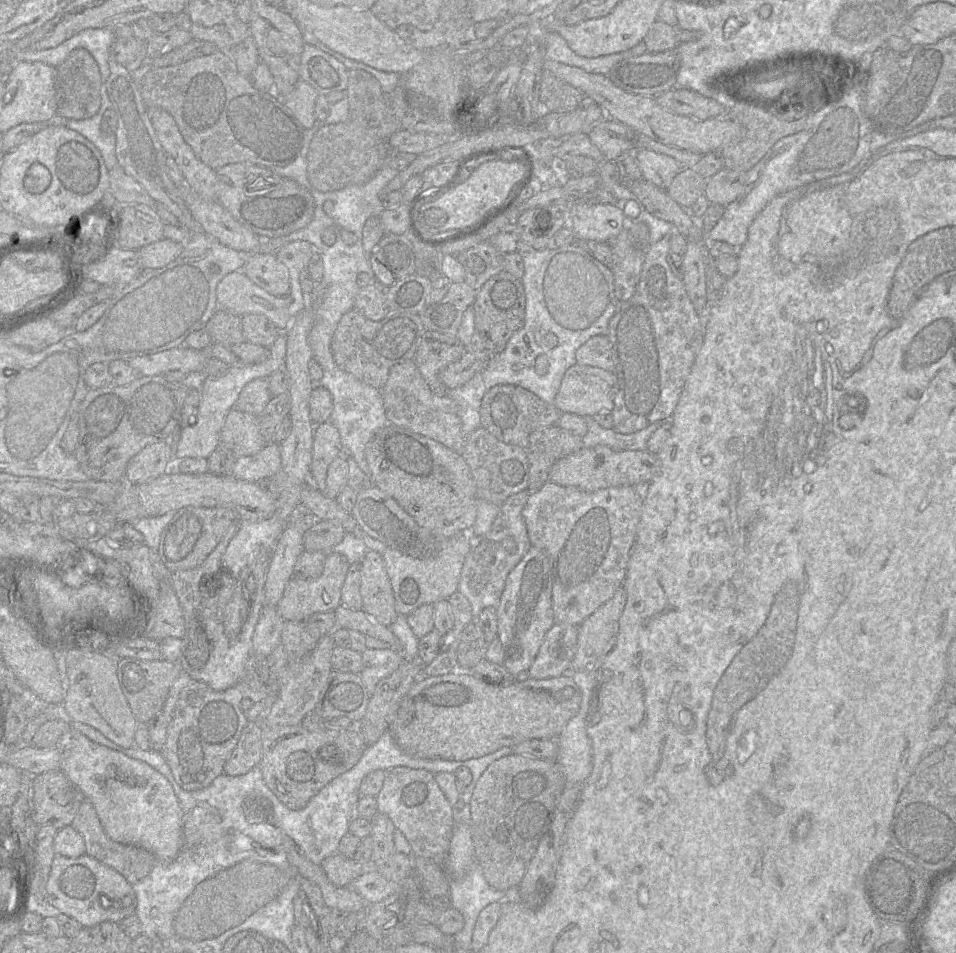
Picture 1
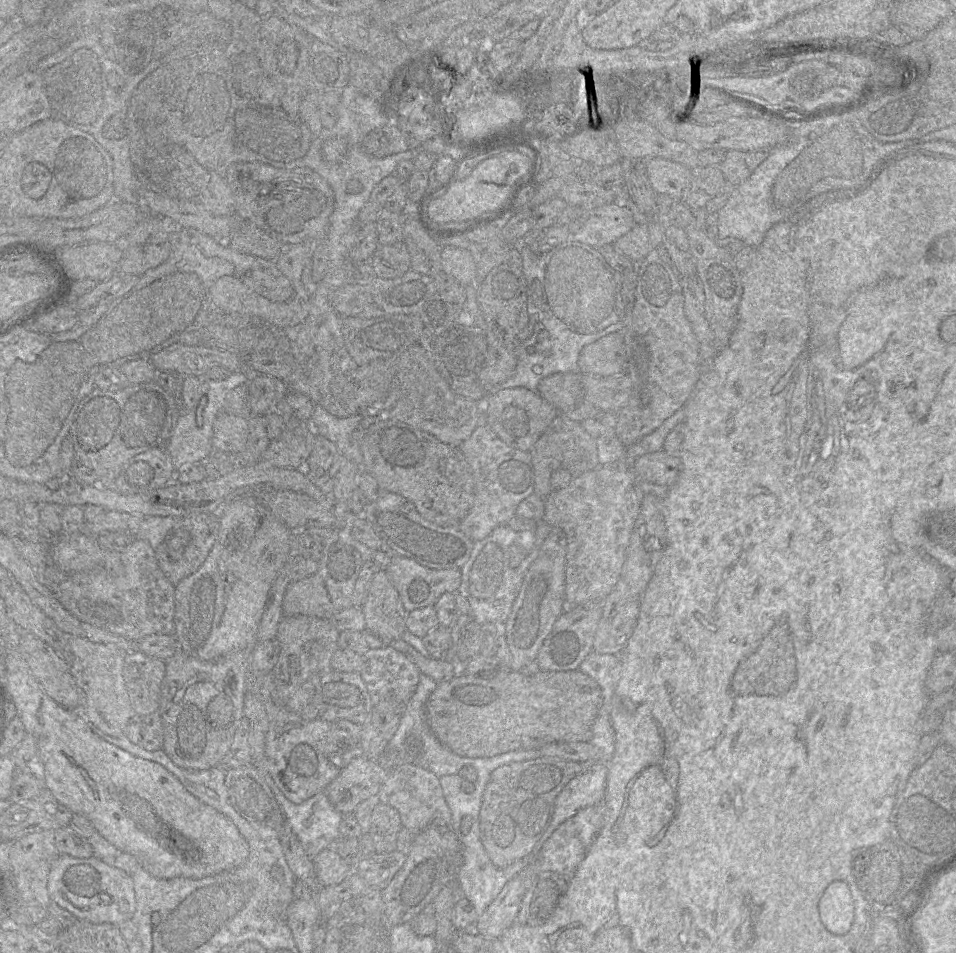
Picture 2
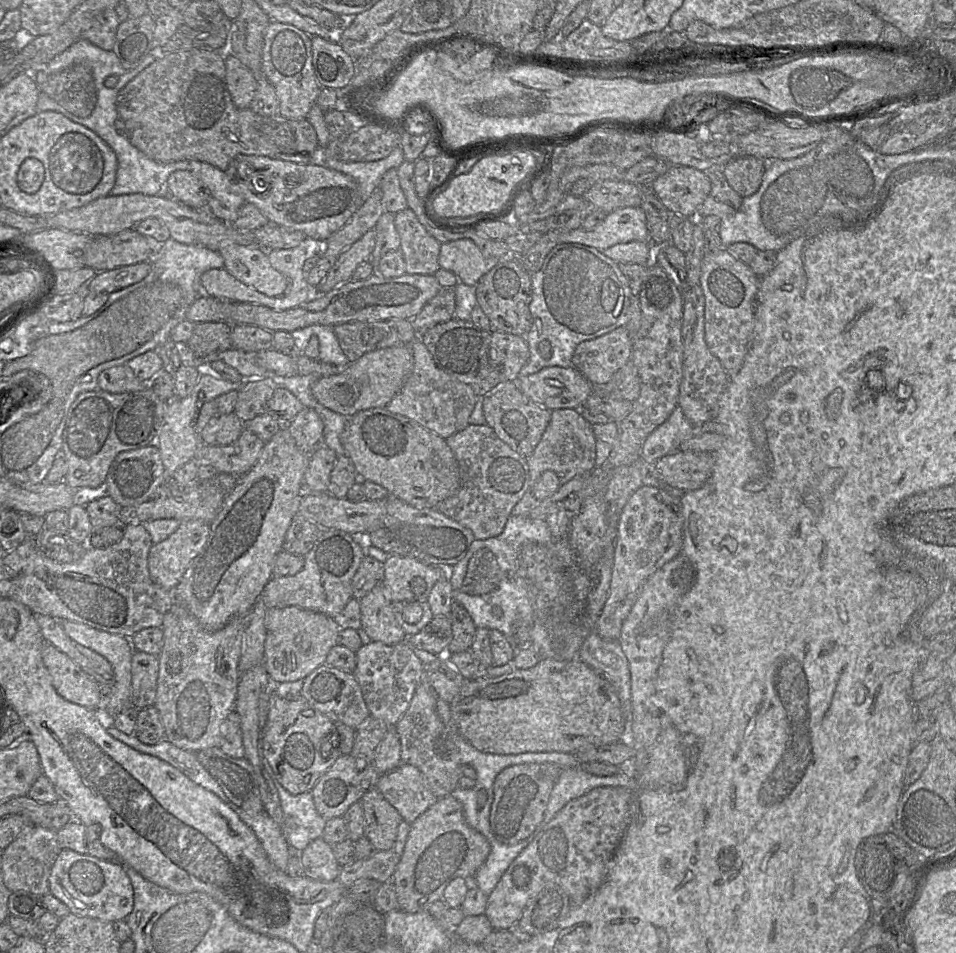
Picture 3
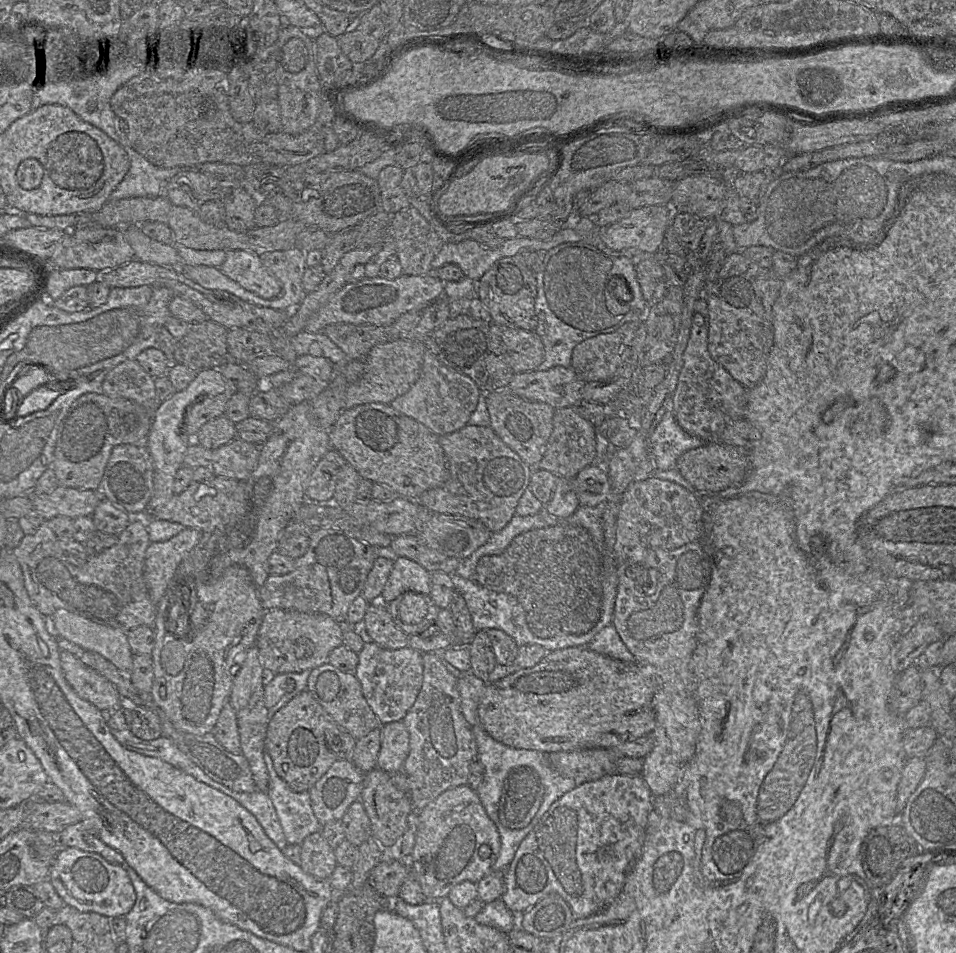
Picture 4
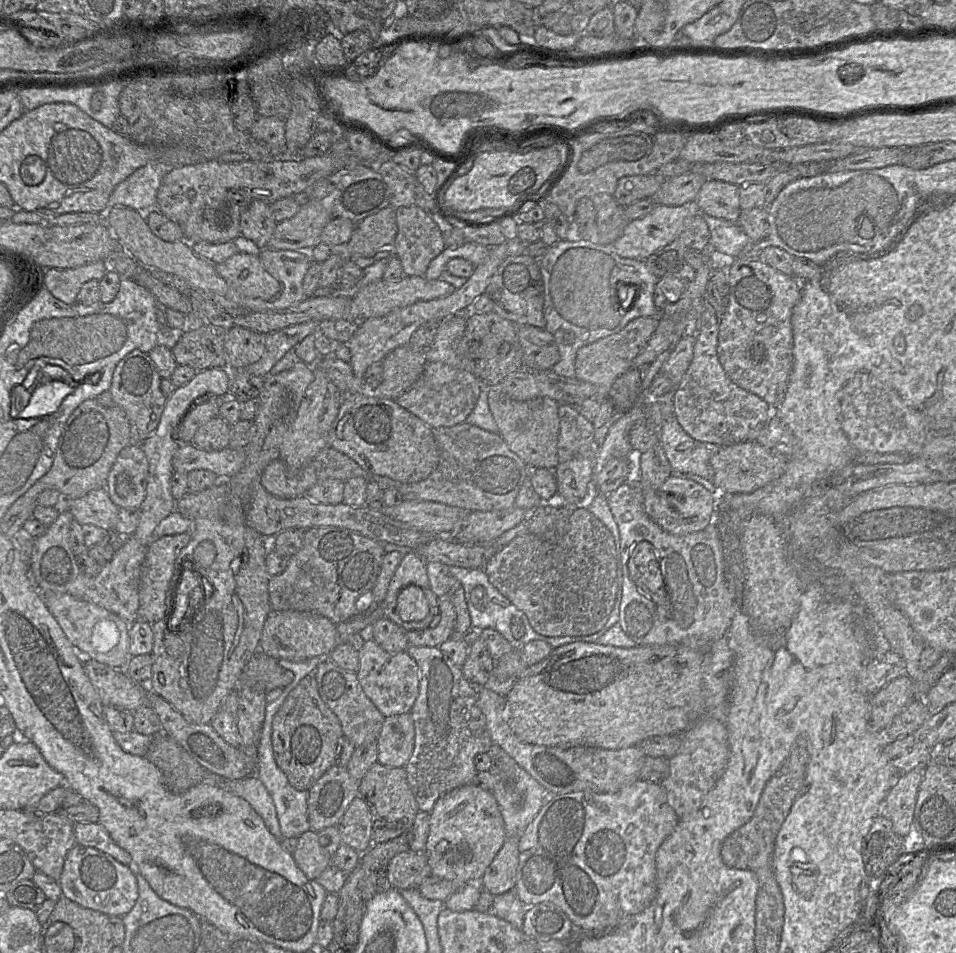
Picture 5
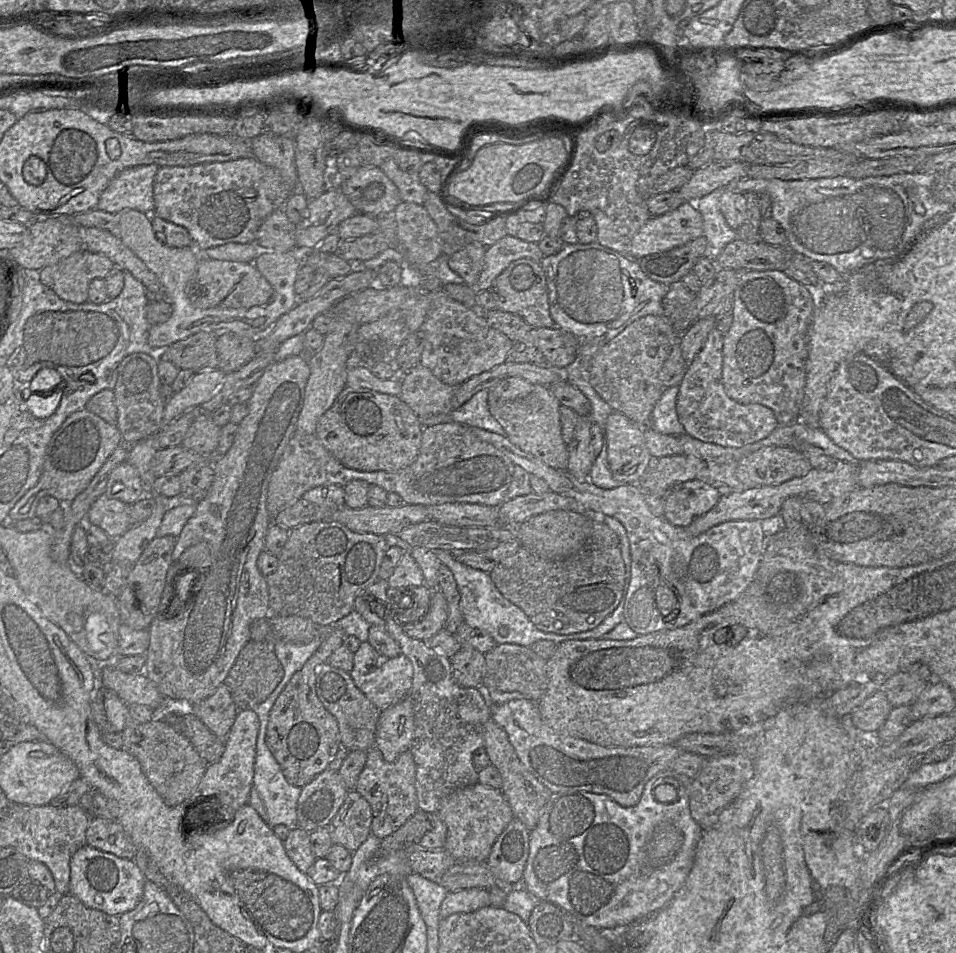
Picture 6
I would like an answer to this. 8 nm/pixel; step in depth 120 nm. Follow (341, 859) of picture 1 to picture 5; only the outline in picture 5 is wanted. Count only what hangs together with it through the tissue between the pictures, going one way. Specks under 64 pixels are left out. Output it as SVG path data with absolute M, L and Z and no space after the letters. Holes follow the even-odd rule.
M311 828L297 838L292 854L299 869L315 880L331 864L331 857L320 845L318 833Z

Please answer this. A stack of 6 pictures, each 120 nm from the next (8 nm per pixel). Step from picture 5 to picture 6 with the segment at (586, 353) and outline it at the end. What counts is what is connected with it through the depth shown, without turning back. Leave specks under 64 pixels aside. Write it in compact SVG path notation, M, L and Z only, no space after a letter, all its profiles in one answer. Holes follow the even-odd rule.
M646 315L635 320L594 355L590 369L591 385L614 411L646 426L665 390L659 372L680 336L666 315Z

